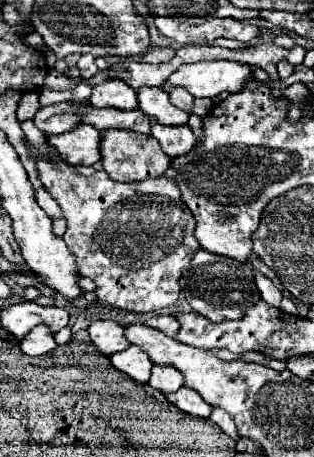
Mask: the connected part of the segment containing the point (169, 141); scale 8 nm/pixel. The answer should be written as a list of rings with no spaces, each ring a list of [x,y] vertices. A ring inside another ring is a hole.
[[[150,118],[150,126],[152,126],[152,136],[160,142],[162,150],[170,158],[188,154],[188,150],[192,150],[196,144],[196,138],[188,126],[164,126],[156,122],[156,118]]]

